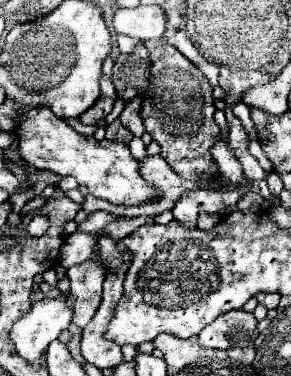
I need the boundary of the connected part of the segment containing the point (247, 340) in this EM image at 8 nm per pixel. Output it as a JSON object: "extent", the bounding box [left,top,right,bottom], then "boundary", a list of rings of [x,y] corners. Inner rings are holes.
{"extent":[198,312,258,350],"boundary":[[[226,312],[220,314],[204,332],[200,332],[198,342],[204,344],[204,348],[220,348],[226,350],[230,346],[246,348],[254,346],[254,340],[258,336],[256,330],[256,318],[248,312]]]}

